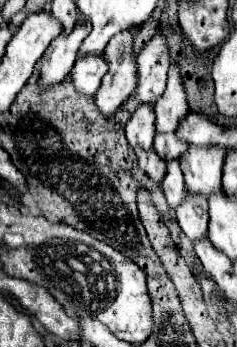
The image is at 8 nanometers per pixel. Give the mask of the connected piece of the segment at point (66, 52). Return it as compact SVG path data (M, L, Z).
M77 18L77 24L73 32L69 32L69 36L61 34L53 40L53 44L49 44L45 56L41 58L41 66L39 66L41 86L53 86L71 72L75 58L77 58L77 50L87 34L89 34L89 24Z

